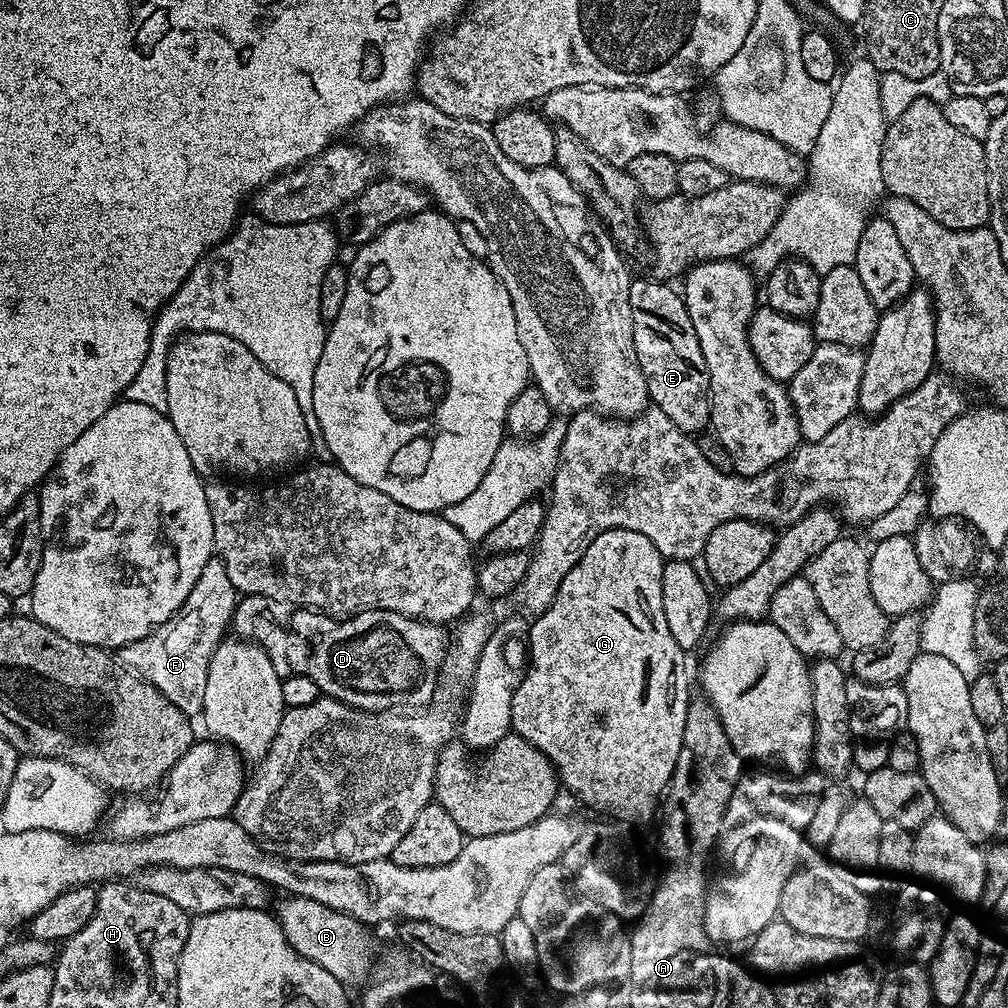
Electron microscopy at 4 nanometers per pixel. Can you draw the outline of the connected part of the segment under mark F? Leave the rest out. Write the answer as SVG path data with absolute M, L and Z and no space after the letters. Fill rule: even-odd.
M218 558L208 560L179 610L166 622L154 628L149 636L143 636L141 640L131 640L129 644L123 645L118 652L119 663L141 676L147 684L153 684L163 696L170 698L170 702L174 702L174 706L178 706L178 710L182 710L185 716L199 717L204 706L206 674L210 668L212 651L217 646L220 638L218 636L224 632L224 623L227 625L232 619L232 613L236 611L237 599L236 587L230 582L230 574L226 574L224 563Z

